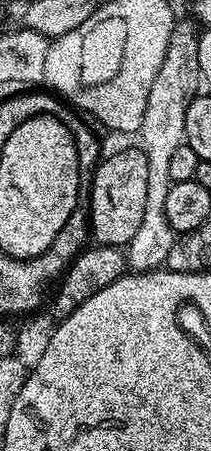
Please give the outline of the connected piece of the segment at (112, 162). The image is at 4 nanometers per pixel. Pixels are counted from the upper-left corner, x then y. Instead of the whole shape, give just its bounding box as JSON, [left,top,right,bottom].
[89,146,149,248]

